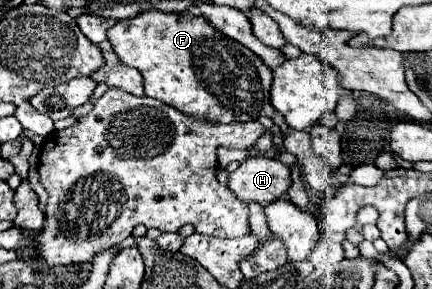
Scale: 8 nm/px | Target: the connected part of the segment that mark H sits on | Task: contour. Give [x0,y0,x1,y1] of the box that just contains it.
[229,157,291,203]

